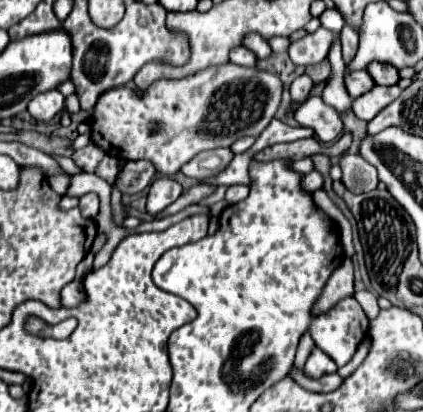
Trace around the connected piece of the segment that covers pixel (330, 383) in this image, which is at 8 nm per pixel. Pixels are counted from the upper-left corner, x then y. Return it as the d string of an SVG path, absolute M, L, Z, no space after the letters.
M292 369L292 373L290 373L290 377L296 379L300 387L304 387L304 389L308 389L308 391L314 391L314 393L330 393L330 391L336 391L336 389L342 385L342 381L344 381L338 373L334 373L334 375L324 375L324 377L318 379L318 381L316 381L316 379L306 379L306 375L304 375L302 371L294 371L294 369Z

